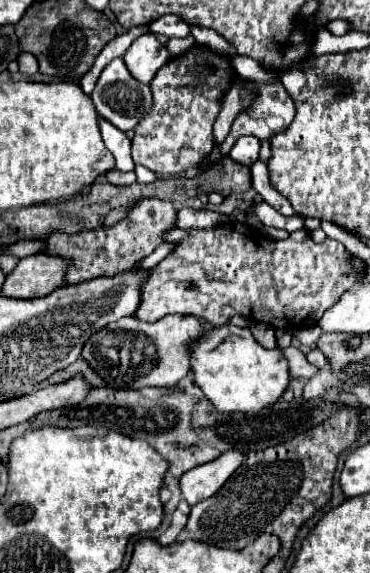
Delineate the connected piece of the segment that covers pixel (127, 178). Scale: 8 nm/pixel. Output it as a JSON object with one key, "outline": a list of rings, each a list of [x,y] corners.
{"outline":[[[112,169],[112,171],[106,175],[106,179],[108,179],[108,183],[112,183],[112,185],[118,185],[118,187],[136,183],[136,175],[134,175],[134,171],[132,171],[132,173],[122,173],[122,171],[116,171],[116,169]]]}

